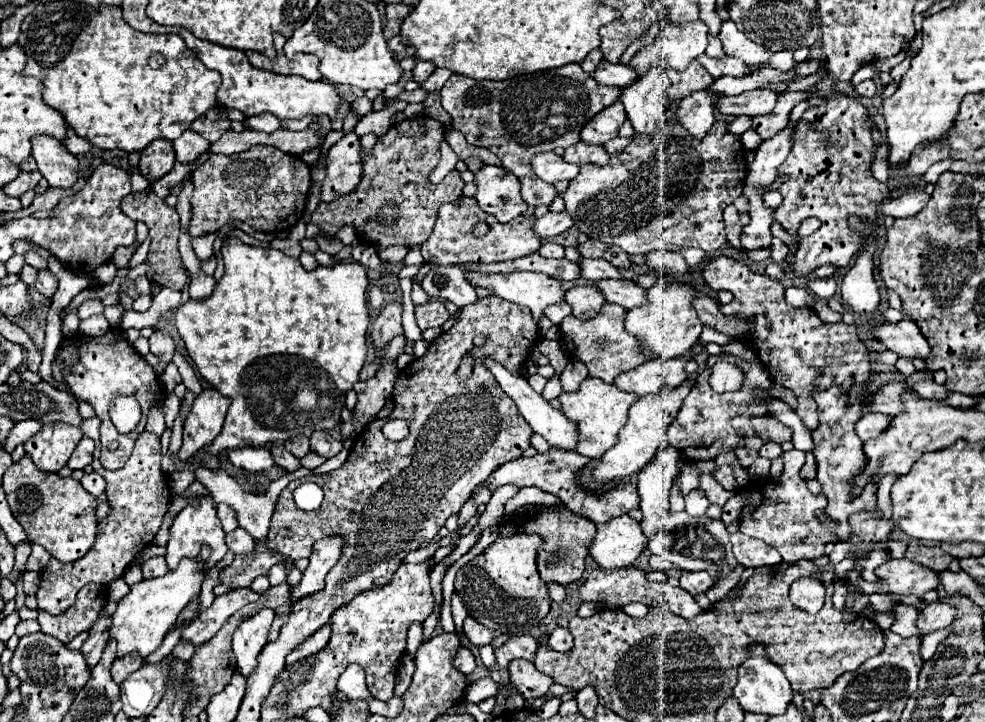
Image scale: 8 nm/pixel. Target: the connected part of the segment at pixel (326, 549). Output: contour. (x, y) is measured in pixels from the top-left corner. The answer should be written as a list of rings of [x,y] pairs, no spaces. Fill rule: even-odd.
[[[339,536],[323,538],[313,544],[313,552],[309,556],[309,566],[303,572],[301,582],[295,588],[291,588],[291,592],[289,592],[291,602],[297,602],[323,588],[323,584],[325,584],[323,580],[325,580],[327,572],[331,570],[331,566],[335,566],[335,562],[339,560],[341,548],[343,548],[343,540]]]

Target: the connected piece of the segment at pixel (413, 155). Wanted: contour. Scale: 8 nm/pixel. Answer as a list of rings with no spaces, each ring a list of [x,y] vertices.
[[[417,116],[395,122],[375,148],[363,154],[363,180],[359,188],[339,200],[321,202],[311,220],[323,234],[335,236],[343,226],[353,226],[365,242],[377,250],[389,246],[421,246],[433,232],[441,204],[461,196],[463,182],[457,170],[449,172],[441,184],[431,184],[429,174],[439,162],[439,144],[445,128],[431,116]]]

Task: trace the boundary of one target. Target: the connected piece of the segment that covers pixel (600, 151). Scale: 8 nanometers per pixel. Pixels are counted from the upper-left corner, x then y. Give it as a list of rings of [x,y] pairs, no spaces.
[[[577,142],[565,150],[563,160],[569,164],[577,164],[577,166],[585,166],[585,164],[605,166],[609,162],[609,154],[605,152],[603,146],[589,146],[589,144]]]

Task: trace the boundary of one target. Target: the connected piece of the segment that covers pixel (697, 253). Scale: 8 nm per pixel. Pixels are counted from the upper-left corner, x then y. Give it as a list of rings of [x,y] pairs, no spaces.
[[[682,248],[680,254],[685,258],[689,267],[693,267],[708,257],[708,253],[698,248]]]

